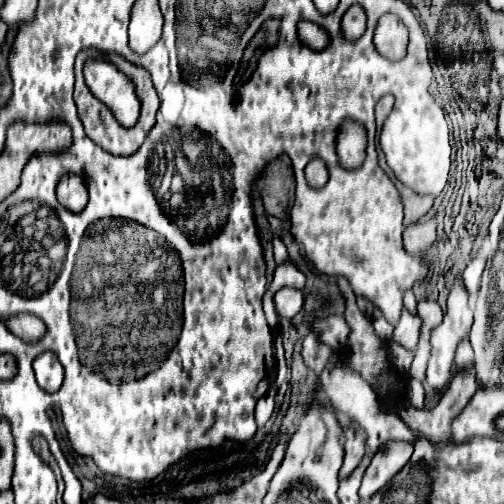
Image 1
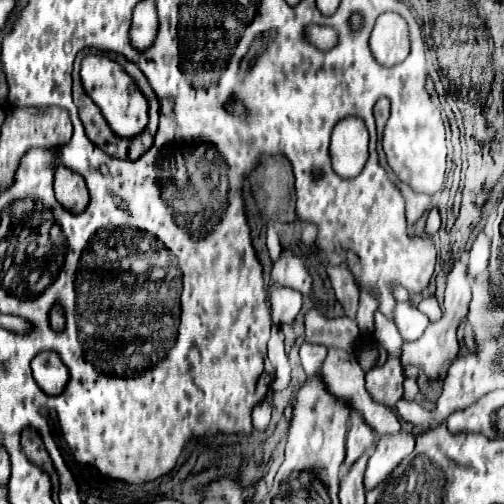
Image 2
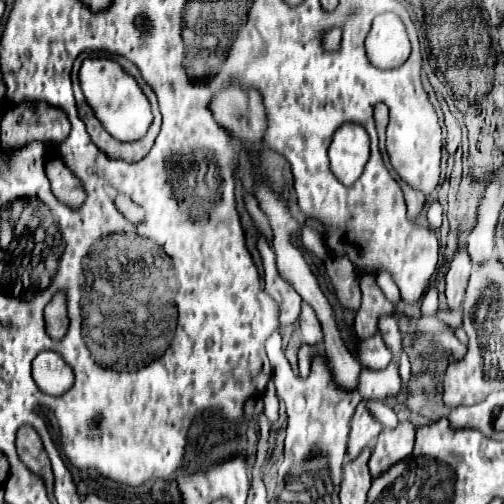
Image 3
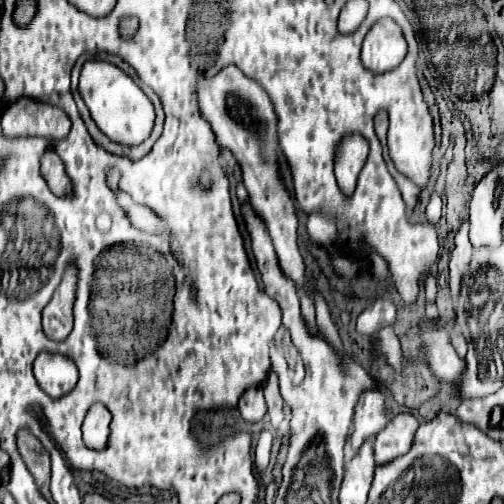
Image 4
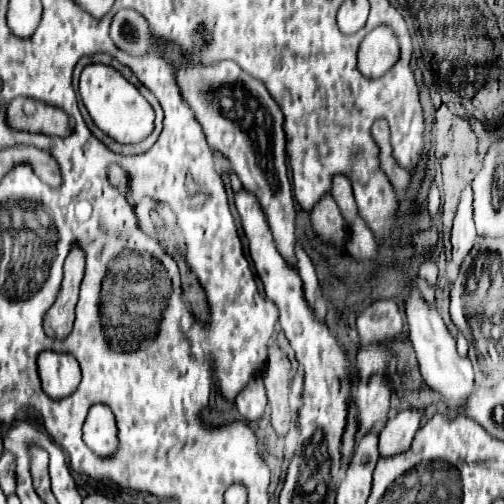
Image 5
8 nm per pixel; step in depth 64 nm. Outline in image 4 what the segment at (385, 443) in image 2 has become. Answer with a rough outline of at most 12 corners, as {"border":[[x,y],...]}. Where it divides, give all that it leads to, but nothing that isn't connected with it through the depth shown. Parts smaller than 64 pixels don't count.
{"border":[[412,412],[390,418],[376,436],[376,462],[406,454],[418,420]]}

